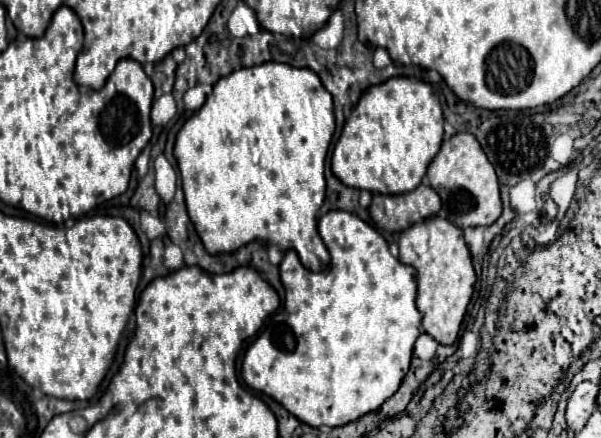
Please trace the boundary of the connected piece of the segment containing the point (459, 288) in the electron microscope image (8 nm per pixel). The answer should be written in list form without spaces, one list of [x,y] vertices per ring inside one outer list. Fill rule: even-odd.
[[[439,217],[425,219],[401,231],[399,261],[417,271],[417,309],[423,313],[423,331],[441,345],[453,345],[477,281],[463,231]]]

